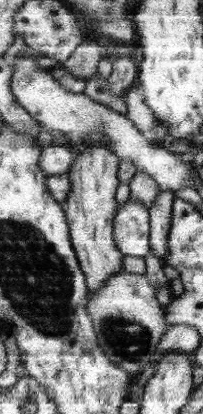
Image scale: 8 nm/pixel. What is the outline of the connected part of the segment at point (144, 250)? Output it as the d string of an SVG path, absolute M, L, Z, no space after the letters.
M127 199L119 208L114 225L116 243L125 255L145 258L152 252L150 210L141 200Z

